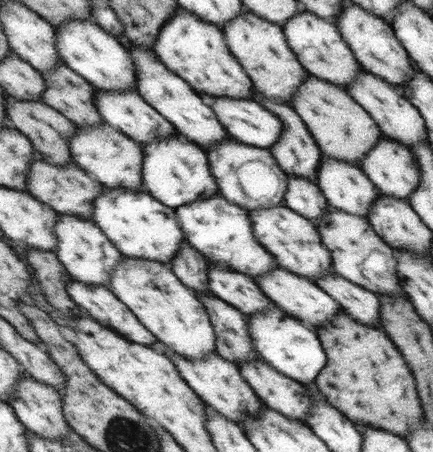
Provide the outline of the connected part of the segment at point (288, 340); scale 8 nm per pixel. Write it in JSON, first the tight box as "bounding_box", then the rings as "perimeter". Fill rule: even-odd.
{"bounding_box":[246,305,327,384],"perimeter":[[[277,305],[266,312],[246,316],[246,323],[254,350],[261,360],[300,384],[315,383],[314,379],[321,373],[327,361],[325,350],[315,330],[287,315]]]}

